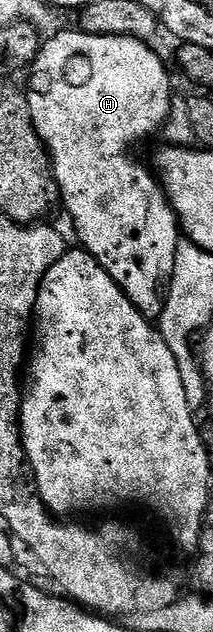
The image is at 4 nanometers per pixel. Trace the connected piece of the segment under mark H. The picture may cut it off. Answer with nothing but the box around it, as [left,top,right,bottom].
[25,31,181,319]

